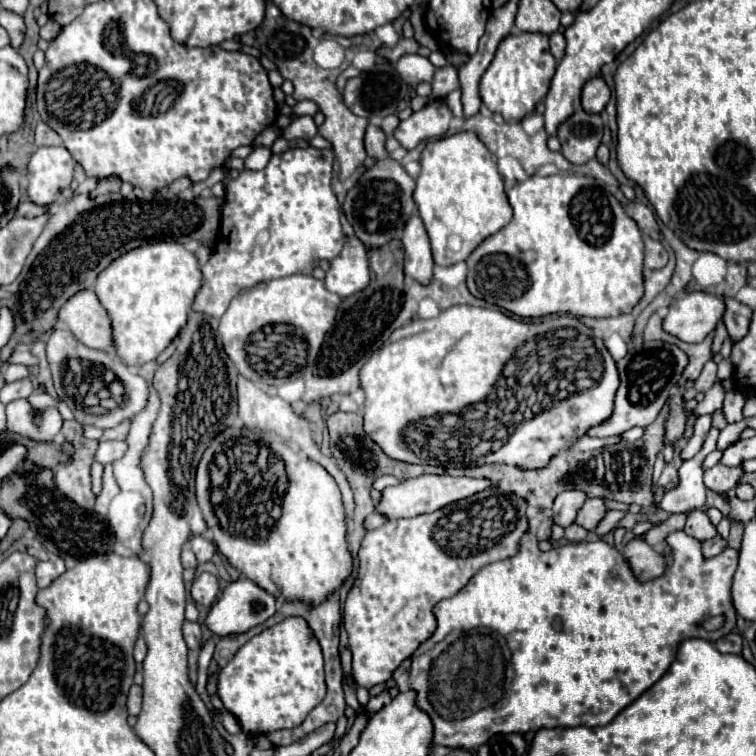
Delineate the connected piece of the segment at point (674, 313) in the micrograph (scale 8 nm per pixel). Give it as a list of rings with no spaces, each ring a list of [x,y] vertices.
[[[688,292],[670,304],[670,312],[662,320],[662,328],[684,342],[702,342],[716,328],[722,314],[724,302],[718,296]]]

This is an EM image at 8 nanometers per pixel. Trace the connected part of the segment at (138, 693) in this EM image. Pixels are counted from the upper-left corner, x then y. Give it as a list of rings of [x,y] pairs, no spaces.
[[[132,686],[130,692],[128,692],[128,714],[132,716],[138,716],[140,714],[140,708],[142,708],[142,688],[140,686]]]

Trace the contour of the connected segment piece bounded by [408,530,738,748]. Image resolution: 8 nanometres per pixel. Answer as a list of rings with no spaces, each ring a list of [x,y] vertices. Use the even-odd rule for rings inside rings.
[[[682,530],[668,534],[666,544],[672,550],[668,556],[666,572],[656,580],[638,582],[624,558],[614,556],[614,546],[606,544],[604,540],[566,544],[556,546],[550,552],[542,552],[538,548],[536,536],[524,534],[520,552],[516,556],[484,566],[456,596],[442,600],[436,606],[438,632],[432,634],[428,644],[420,646],[412,656],[408,678],[410,688],[418,692],[418,706],[434,722],[434,744],[450,748],[478,748],[488,742],[492,734],[526,734],[530,730],[556,726],[606,726],[622,708],[632,704],[632,700],[636,700],[644,690],[660,680],[660,676],[670,668],[672,660],[676,658],[682,632],[684,638],[704,638],[710,642],[716,642],[722,636],[730,634],[736,628],[736,610],[732,604],[730,586],[738,566],[738,550],[726,548],[718,556],[704,558],[700,540],[688,536]],[[718,614],[724,614],[728,624],[716,632],[706,632],[702,628],[702,622]],[[474,628],[500,632],[508,648],[512,648],[512,665],[506,666],[503,696],[494,706],[462,720],[440,720],[440,715],[428,700],[428,668],[432,668],[432,660],[436,660],[436,656],[440,656],[448,644],[460,638],[460,632]]]

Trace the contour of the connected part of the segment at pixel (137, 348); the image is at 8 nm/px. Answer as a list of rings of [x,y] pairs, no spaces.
[[[178,242],[144,244],[116,258],[96,280],[96,296],[112,324],[112,342],[126,366],[142,366],[160,352],[184,328],[188,310],[202,286],[198,260]]]

